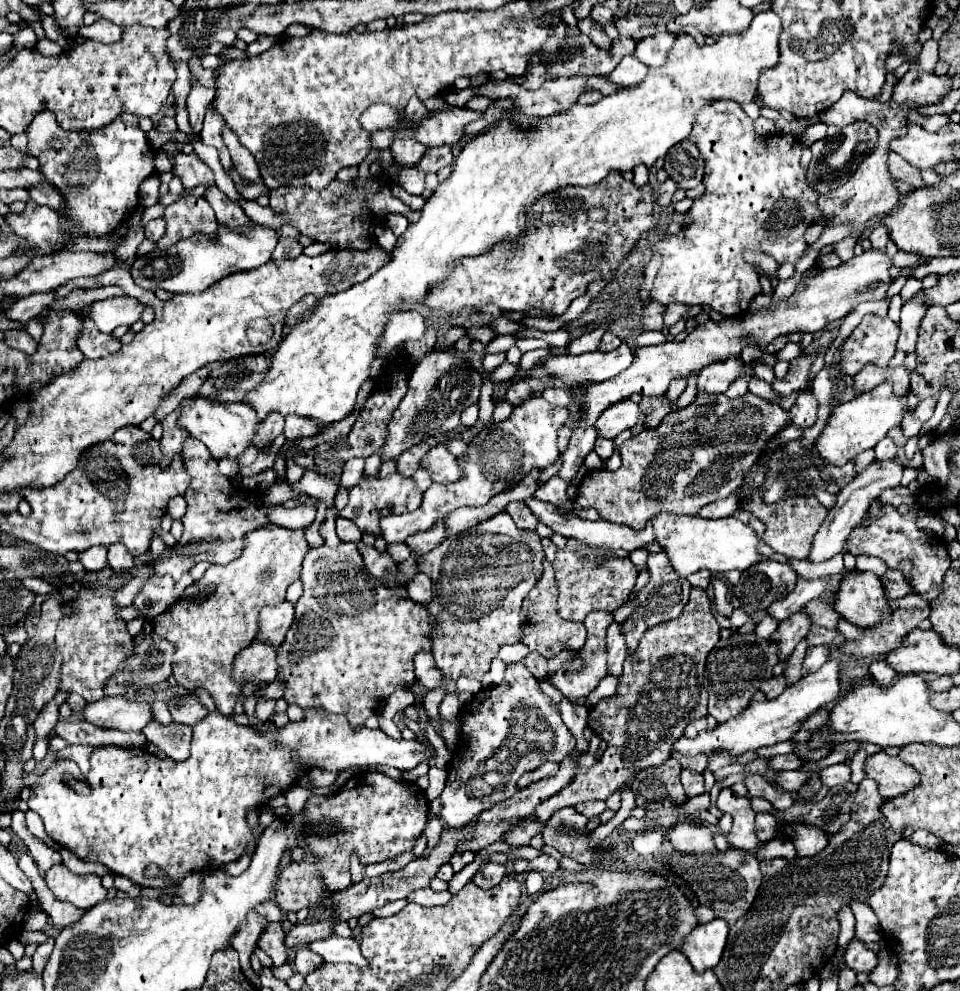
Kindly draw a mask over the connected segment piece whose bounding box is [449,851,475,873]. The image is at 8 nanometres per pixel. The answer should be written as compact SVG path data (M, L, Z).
M463 851L463 853L455 853L455 857L451 857L451 865L453 865L453 871L457 873L457 871L461 871L469 861L473 861L473 853L471 851Z

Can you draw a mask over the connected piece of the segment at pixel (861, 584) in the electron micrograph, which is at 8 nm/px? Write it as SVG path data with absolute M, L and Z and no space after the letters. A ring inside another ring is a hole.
M847 573L835 595L833 607L843 619L865 629L873 629L891 615L885 589L873 573Z

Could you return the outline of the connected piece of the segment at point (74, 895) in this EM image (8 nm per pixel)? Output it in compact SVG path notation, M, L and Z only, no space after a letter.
M53 865L45 873L45 883L59 901L69 901L81 909L91 909L107 897L97 875L75 875L65 865Z

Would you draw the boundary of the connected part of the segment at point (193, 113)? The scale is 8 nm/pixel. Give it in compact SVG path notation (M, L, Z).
M195 83L189 97L187 97L187 113L189 113L189 123L193 127L195 133L201 131L203 125L203 117L207 111L207 105L215 99L215 89L213 87L205 87L201 83Z

